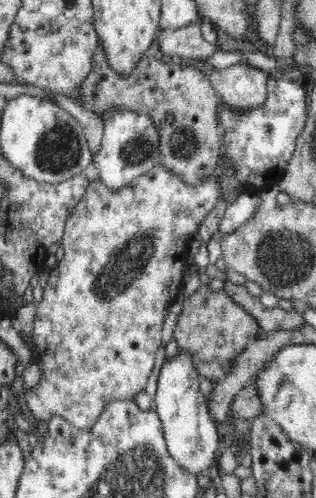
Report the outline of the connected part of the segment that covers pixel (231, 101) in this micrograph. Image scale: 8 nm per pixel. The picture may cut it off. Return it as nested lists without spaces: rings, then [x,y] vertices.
[[[235,64],[219,71],[217,90],[219,99],[231,108],[257,108],[267,100],[267,81],[270,73],[261,72],[248,64]]]

